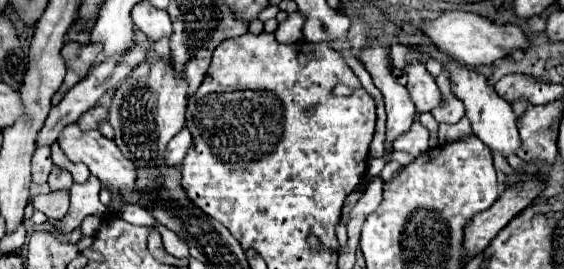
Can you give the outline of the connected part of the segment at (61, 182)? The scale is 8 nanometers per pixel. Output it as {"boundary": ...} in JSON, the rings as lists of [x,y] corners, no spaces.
{"boundary":[[[53,166],[47,182],[49,182],[51,190],[65,190],[65,188],[71,188],[71,184],[73,184],[71,172],[69,170],[63,170],[59,166]]]}

